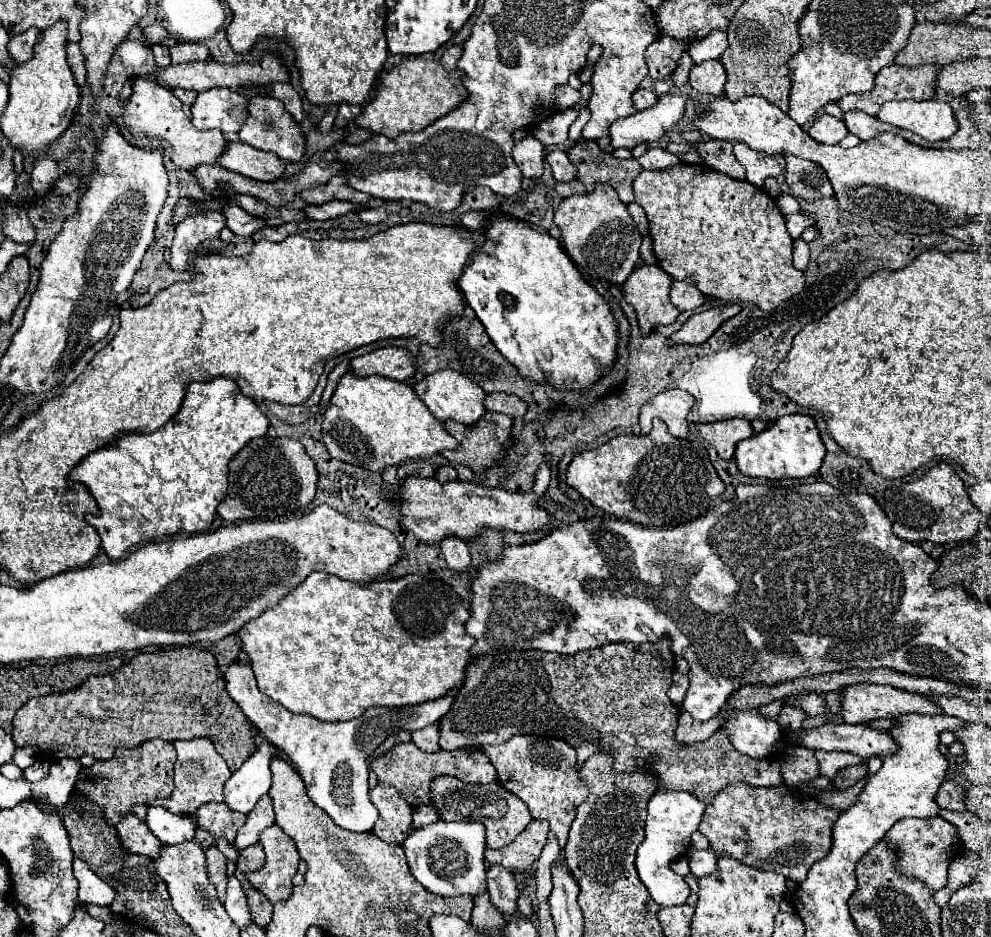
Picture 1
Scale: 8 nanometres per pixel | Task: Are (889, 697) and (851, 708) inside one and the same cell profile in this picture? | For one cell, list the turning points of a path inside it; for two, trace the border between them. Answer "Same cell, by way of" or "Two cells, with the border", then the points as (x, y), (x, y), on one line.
Same cell, by way of (854, 707)

